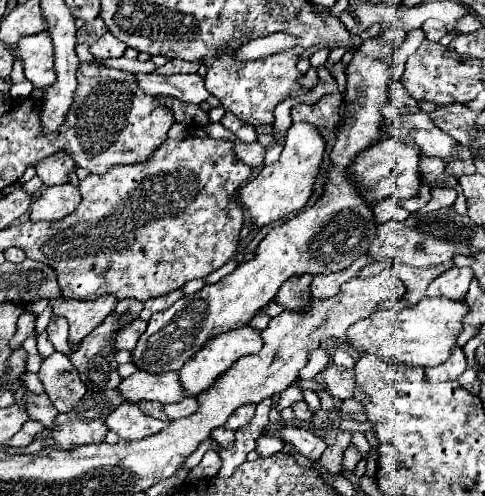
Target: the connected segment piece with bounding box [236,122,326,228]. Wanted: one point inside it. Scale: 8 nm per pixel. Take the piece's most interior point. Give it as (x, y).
(279, 190)

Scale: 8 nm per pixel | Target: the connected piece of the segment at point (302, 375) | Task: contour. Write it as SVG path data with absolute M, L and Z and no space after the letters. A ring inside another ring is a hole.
M316 348L314 352L310 352L310 360L308 364L298 372L298 378L300 380L312 380L318 372L322 372L326 366L328 366L328 352L324 348Z

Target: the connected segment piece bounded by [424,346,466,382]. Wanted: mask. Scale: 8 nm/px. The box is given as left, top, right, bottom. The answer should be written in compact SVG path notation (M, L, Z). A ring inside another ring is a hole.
M454 346L450 358L444 364L440 364L440 366L426 366L424 370L426 370L428 380L434 380L434 382L456 380L466 370L466 358L462 354L462 348Z

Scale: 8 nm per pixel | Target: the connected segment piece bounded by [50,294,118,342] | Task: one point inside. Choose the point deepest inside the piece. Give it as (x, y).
(83, 316)

